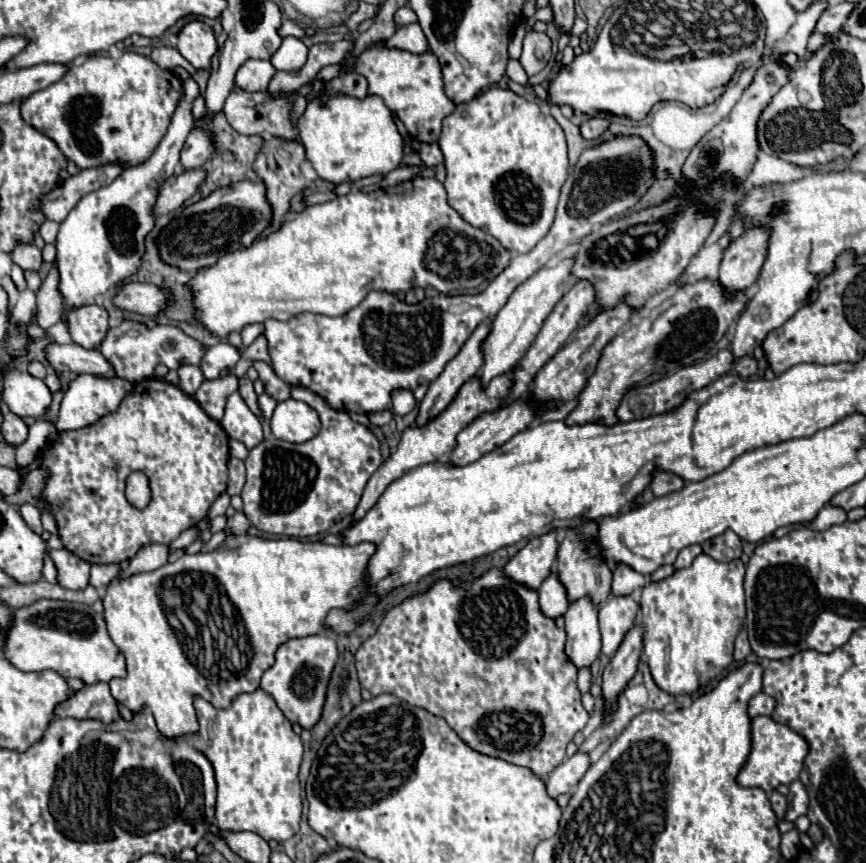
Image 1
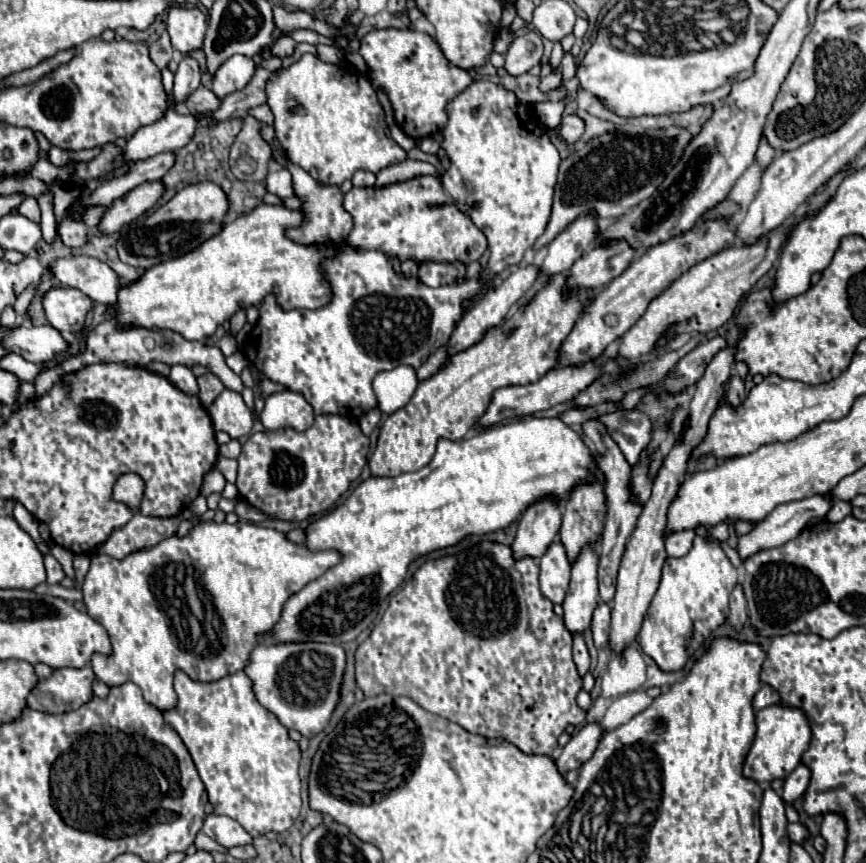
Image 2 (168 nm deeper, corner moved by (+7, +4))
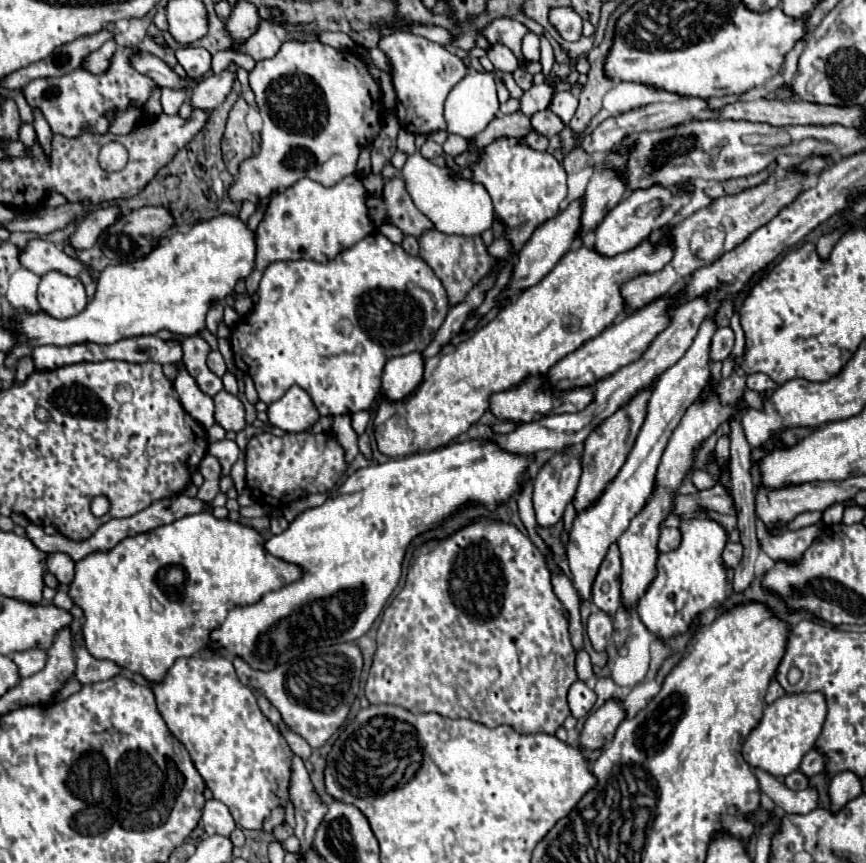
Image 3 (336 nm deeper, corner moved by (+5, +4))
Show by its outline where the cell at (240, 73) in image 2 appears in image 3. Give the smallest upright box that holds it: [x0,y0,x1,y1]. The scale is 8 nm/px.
[189,64,237,112]

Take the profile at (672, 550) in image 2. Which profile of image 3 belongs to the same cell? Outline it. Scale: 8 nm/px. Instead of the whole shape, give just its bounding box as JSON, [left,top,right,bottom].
[657,528,679,552]

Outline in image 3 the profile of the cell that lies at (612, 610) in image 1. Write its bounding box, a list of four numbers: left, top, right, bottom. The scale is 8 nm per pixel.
[587,610,613,652]

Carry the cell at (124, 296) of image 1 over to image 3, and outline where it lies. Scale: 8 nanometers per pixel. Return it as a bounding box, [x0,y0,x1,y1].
[19,238,89,276]

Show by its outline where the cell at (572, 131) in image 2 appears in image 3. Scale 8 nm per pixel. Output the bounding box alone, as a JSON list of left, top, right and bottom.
[531,108,563,138]

